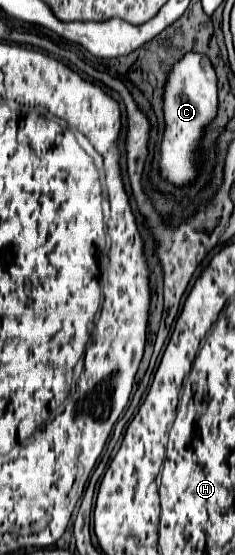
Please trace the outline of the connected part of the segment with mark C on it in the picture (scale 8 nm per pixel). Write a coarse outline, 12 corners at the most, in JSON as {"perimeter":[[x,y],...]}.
{"perimeter":[[188,52],[164,92],[162,176],[192,182],[216,116],[216,72]]}

